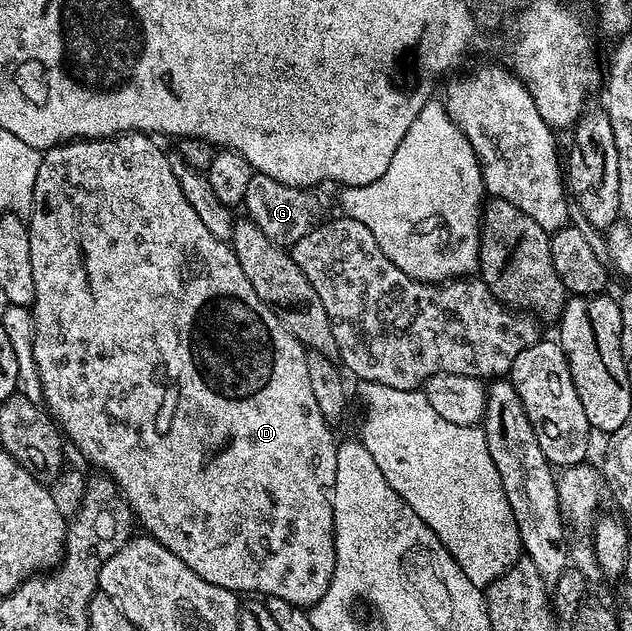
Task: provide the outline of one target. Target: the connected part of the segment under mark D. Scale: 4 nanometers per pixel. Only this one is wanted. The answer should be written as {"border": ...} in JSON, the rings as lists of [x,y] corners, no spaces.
{"border":[[[133,131],[131,133],[118,133],[114,137],[94,137],[91,139],[77,139],[66,141],[63,145],[56,145],[47,150],[40,158],[38,167],[38,179],[34,179],[34,195],[32,207],[26,217],[28,234],[30,235],[30,267],[34,271],[34,299],[31,303],[33,327],[35,329],[33,351],[34,361],[37,364],[38,375],[41,376],[42,391],[44,392],[43,404],[47,412],[54,418],[57,426],[62,430],[63,436],[69,442],[76,444],[76,449],[92,465],[97,465],[97,470],[103,471],[111,477],[123,493],[124,498],[130,503],[135,520],[145,525],[147,536],[153,537],[162,547],[166,547],[190,571],[194,571],[206,583],[214,583],[214,587],[228,589],[237,595],[263,595],[264,597],[277,597],[286,599],[290,603],[301,607],[311,607],[326,595],[326,587],[330,587],[330,579],[334,575],[336,566],[336,552],[334,551],[334,511],[332,510],[332,488],[338,471],[338,459],[336,458],[337,438],[332,438],[333,426],[324,418],[322,411],[318,411],[318,399],[314,399],[314,391],[310,388],[310,378],[306,371],[306,359],[308,353],[303,345],[297,341],[290,331],[274,315],[274,311],[254,291],[250,279],[246,279],[246,271],[242,271],[242,263],[238,263],[236,253],[231,244],[226,241],[214,239],[209,229],[198,219],[194,207],[186,203],[186,195],[182,195],[182,187],[178,187],[178,179],[174,179],[174,171],[168,162],[169,154],[163,153],[155,145],[153,138],[147,133]]]}

